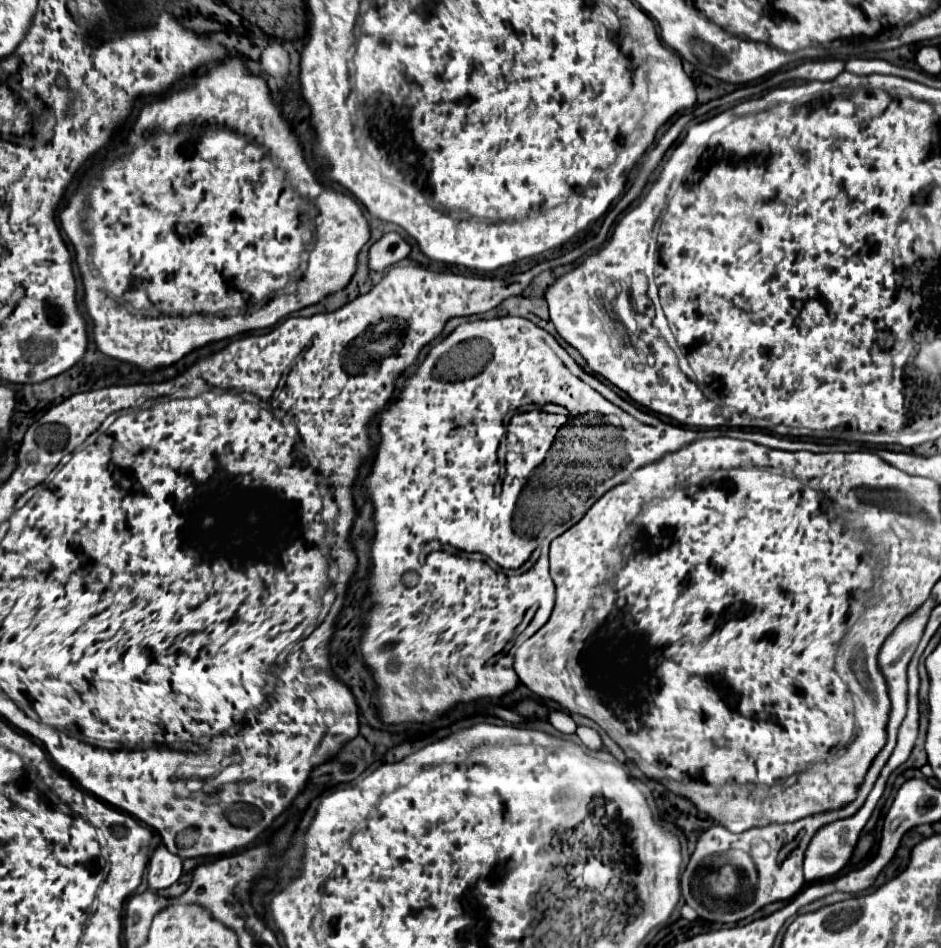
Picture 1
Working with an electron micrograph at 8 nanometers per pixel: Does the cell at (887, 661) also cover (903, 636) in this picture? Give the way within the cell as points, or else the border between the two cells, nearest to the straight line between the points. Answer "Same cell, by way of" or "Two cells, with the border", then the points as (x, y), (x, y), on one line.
Same cell, by way of (892, 648)

